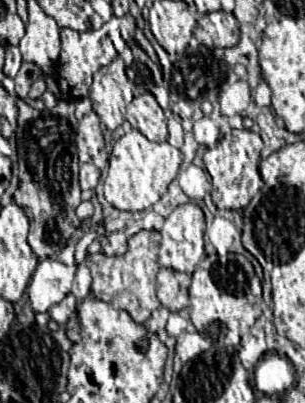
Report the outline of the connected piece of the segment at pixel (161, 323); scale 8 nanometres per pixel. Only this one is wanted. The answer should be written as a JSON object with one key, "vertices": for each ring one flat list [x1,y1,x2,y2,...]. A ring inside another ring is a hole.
{"vertices":[[157,308,153,314,151,314,151,318,147,320,147,328,151,330,151,332,157,332,157,334,161,334,163,330,165,330,165,324,167,324,167,318,169,318,169,310,167,308]]}

